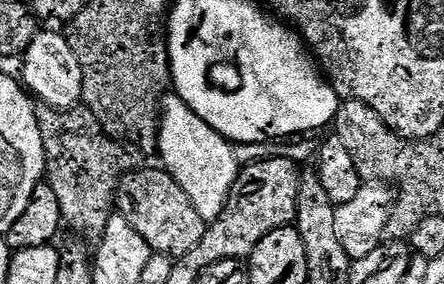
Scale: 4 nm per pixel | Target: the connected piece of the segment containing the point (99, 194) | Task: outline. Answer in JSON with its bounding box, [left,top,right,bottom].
[35,105,145,244]

